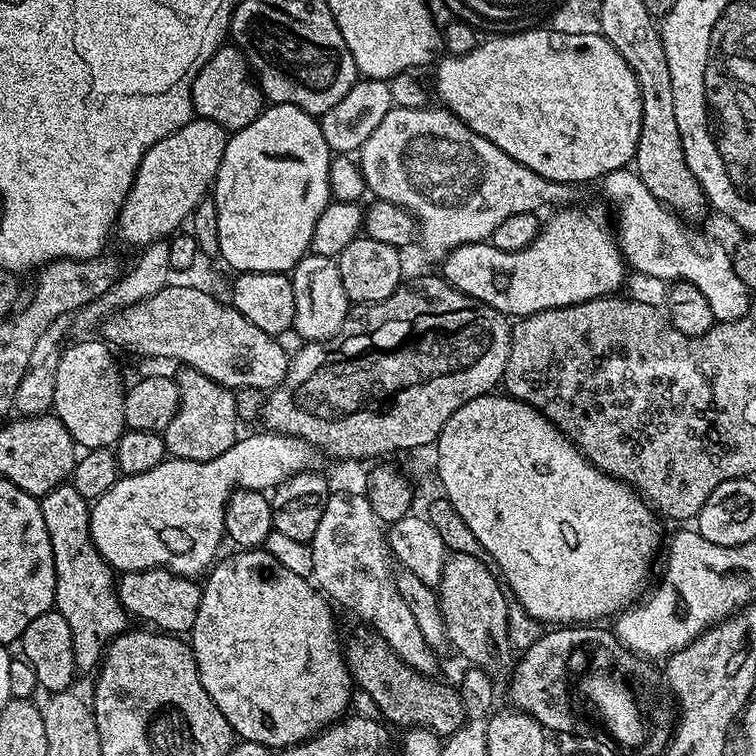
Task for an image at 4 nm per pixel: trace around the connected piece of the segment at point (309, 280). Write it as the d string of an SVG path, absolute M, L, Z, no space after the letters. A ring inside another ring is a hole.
M309 254L301 258L290 273L292 289L294 290L294 322L292 328L301 336L301 341L328 340L337 330L344 325L344 320L350 311L350 301L342 286L342 274L338 274L338 266L335 259L330 256L317 256Z

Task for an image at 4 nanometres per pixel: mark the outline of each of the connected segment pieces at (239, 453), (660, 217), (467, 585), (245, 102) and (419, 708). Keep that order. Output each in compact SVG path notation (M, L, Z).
M271 430L263 431L256 432L253 436L241 435L236 443L230 446L230 450L226 450L226 454L218 454L218 458L214 458L213 460L177 460L175 458L165 458L161 464L154 466L154 470L146 470L146 474L134 474L133 476L121 475L116 483L97 498L90 508L90 534L94 546L100 551L100 556L103 560L120 574L125 572L145 572L147 568L169 568L170 571L176 573L178 576L187 576L189 578L203 577L211 569L212 565L216 563L218 559L216 551L219 550L220 543L225 543L224 515L228 508L228 500L236 489L267 493L269 490L277 488L283 480L290 478L294 474L315 469L317 467L316 463L322 459L321 453L316 447L302 438L284 436L280 432L273 432Z
M631 167L614 170L602 181L604 196L616 207L614 235L627 265L652 280L684 281L702 292L717 321L737 320L746 314L750 293L742 278L734 274L729 249L720 244L696 245L687 223L662 203L636 177Z
M461 552L449 555L444 562L438 595L449 643L469 660L469 665L487 672L493 678L499 677L503 668L513 667L514 649L508 637L510 600L497 573L480 556Z
M228 42L217 48L213 56L198 70L192 83L192 110L199 119L220 124L229 133L242 130L264 111L266 101L254 73L248 67L248 58L235 44Z
M360 627L362 628L358 629L349 640L347 637L346 663L348 671L351 672L355 683L358 685L359 691L361 688L376 703L377 710L381 712L379 715L389 725L397 724L400 730L428 728L441 738L447 738L455 734L463 725L466 717L463 700L460 697L459 691L453 685L451 688L450 685L443 684L440 678L423 676L421 672L414 671L405 660L394 652L392 647L380 635L373 630L369 630L367 627Z

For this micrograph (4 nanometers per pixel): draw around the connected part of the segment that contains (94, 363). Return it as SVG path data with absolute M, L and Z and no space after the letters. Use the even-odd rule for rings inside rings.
M84 338L57 357L53 413L83 449L110 448L126 430L125 384L112 360L111 347L101 339Z

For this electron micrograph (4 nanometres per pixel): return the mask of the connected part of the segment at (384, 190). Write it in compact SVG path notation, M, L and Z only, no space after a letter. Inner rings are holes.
M393 106L358 151L358 163L367 191L375 199L402 206L413 216L418 225L418 244L424 247L426 255L443 258L463 244L487 241L494 230L498 230L500 223L510 218L510 214L539 213L548 196L556 200L564 199L564 202L571 201L568 200L573 192L571 187L542 179L534 174L534 170L514 162L510 154L498 150L498 146L482 138L482 134L474 134L470 126L463 124L447 108L432 107Z

